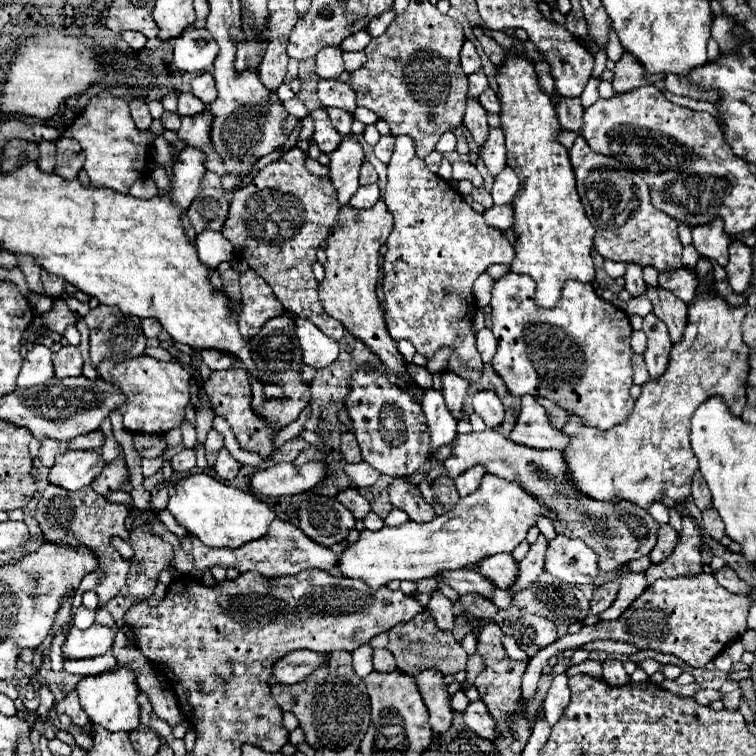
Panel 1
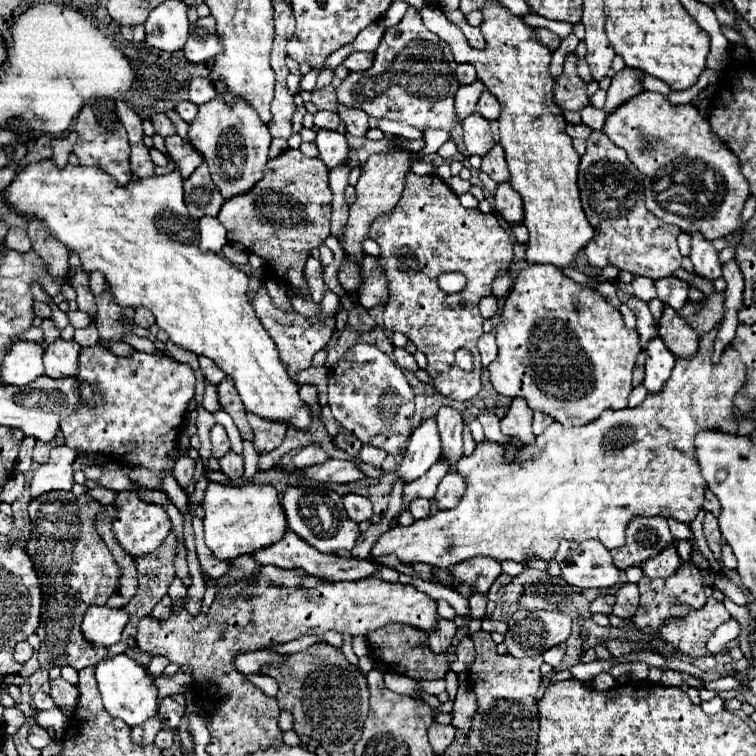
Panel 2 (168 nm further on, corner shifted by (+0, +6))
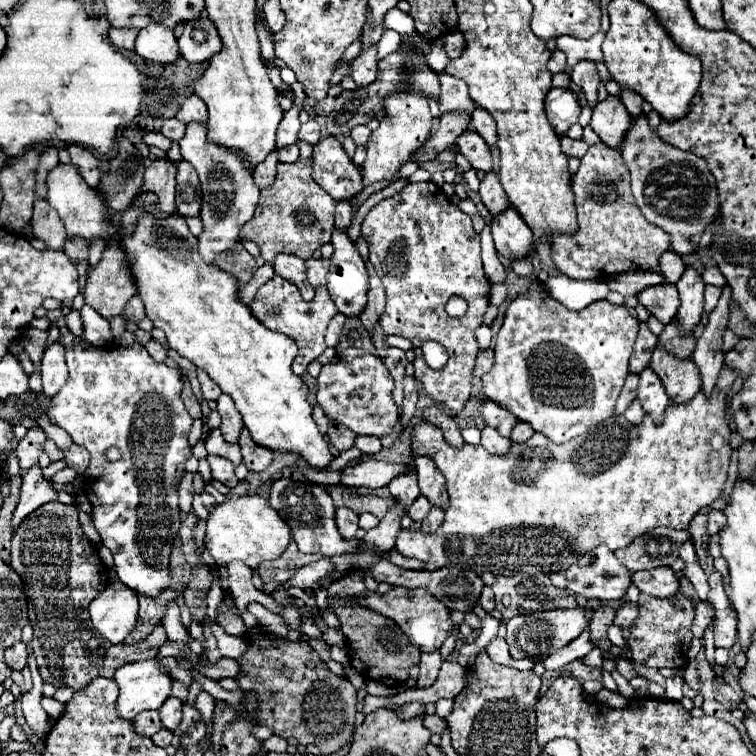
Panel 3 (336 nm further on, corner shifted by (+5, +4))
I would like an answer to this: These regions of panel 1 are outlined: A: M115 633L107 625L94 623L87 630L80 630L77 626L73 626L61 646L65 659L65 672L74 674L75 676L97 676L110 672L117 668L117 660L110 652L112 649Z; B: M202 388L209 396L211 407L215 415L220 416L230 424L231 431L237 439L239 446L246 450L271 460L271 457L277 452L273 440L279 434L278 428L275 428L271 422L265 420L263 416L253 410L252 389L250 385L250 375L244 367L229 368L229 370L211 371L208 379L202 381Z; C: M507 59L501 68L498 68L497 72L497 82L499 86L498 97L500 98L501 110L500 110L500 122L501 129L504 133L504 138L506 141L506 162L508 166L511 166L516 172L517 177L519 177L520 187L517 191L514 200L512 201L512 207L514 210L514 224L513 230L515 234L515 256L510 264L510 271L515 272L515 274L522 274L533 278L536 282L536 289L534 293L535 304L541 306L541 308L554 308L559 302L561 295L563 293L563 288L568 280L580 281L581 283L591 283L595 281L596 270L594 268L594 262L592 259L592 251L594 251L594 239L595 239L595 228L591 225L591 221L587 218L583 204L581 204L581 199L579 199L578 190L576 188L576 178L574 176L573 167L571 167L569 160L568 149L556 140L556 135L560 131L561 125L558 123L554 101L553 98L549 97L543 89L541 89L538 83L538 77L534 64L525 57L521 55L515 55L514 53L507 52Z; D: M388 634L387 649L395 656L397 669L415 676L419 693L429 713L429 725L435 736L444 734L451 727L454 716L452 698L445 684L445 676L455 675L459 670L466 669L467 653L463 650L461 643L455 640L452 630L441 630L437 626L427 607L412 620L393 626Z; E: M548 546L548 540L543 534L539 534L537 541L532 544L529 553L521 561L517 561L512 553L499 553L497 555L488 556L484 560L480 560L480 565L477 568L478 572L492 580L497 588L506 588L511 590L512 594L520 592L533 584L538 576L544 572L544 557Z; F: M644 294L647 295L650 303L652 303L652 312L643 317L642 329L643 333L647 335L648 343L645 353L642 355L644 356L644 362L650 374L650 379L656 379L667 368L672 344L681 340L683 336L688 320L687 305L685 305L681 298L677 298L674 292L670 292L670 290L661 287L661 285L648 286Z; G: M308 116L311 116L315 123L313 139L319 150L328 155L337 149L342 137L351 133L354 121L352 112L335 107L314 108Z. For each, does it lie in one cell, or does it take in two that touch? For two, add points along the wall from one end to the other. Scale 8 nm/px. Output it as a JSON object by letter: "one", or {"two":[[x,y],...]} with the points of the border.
{"A":{"two":[[109,651],[95,657],[78,660],[65,659]]},"B":"one","C":"one","D":{"two":[[415,676],[429,667],[437,669],[444,676]]},"E":{"two":[[520,561],[519,574],[514,580],[511,589]]},"F":{"two":[[652,313],[664,324],[665,330],[673,342]]},"G":{"two":[[326,107],[330,123],[342,136]]}}

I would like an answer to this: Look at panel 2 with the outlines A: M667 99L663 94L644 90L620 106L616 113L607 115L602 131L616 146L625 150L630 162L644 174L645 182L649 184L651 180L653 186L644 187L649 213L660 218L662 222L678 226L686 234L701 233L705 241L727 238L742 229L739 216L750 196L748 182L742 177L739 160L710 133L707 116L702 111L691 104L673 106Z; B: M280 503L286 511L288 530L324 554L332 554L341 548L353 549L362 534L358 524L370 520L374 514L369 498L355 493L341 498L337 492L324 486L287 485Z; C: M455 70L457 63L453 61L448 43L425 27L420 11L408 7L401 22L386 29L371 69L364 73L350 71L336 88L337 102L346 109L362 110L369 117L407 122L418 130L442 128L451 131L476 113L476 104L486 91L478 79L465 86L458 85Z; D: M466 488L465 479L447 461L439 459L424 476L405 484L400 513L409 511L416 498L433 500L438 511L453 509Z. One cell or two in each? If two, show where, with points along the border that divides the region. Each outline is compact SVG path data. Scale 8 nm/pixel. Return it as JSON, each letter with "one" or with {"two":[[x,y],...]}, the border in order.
{"A":"one","B":{"two":[[342,498],[342,506],[346,515],[357,525]]},"C":{"two":[[460,85],[454,93],[453,101],[454,116],[458,122]]},"D":{"two":[[452,469],[440,480],[433,499]]}}

